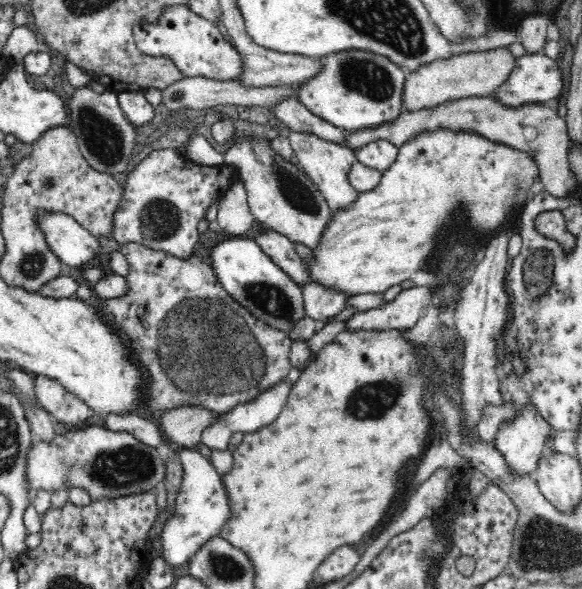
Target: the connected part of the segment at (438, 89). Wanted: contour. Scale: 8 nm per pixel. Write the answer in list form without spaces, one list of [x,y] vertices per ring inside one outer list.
[[[498,47],[489,51],[469,52],[457,59],[445,59],[407,74],[405,86],[405,107],[408,111],[428,110],[443,102],[461,100],[468,97],[489,97],[503,88],[515,70],[519,56],[508,47]]]

